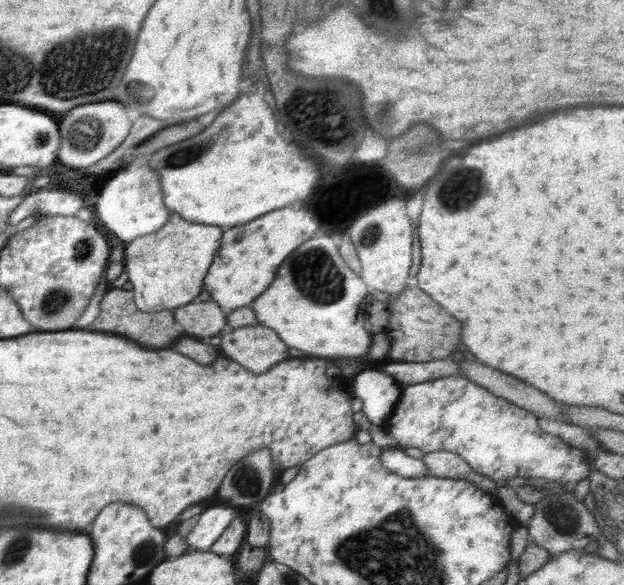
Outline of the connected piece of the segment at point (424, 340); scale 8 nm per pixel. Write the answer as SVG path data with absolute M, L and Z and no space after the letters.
M413 287L401 291L399 297L388 305L387 336L391 337L388 355L394 362L429 362L450 357L462 341L462 324L437 304L428 294L421 292L420 288Z

